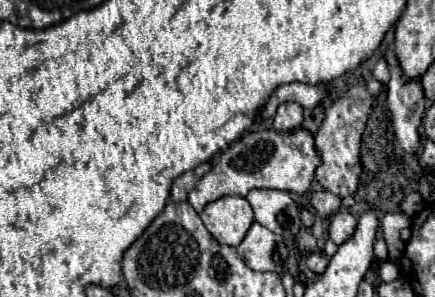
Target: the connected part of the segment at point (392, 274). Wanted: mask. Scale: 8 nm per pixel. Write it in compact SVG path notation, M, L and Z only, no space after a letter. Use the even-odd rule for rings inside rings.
M384 261L380 267L380 277L382 277L382 281L396 281L400 277L398 265L392 261Z

